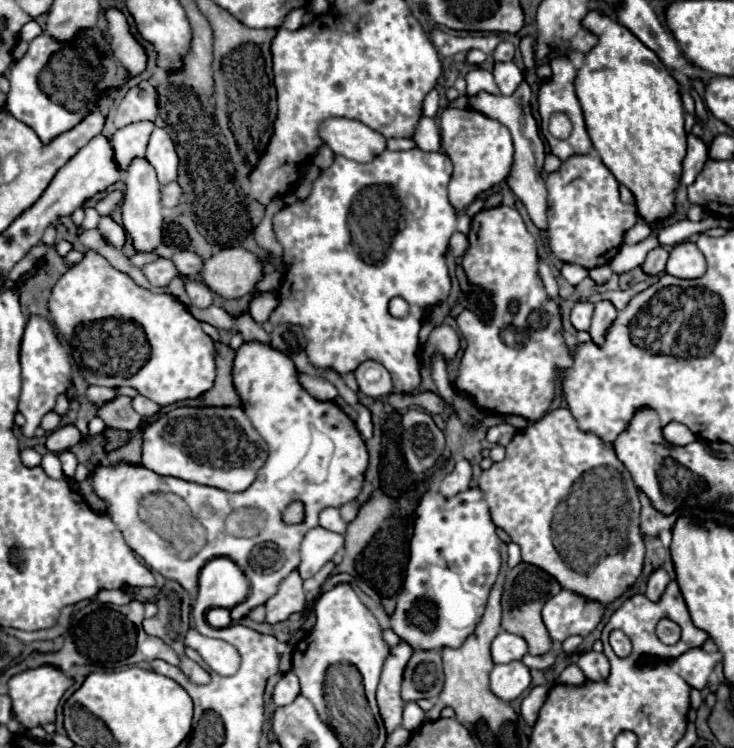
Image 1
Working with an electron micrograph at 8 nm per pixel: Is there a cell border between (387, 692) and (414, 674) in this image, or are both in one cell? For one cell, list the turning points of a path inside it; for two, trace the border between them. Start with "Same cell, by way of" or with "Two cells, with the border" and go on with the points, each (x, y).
Two cells, with the border (405, 703), (401, 697), (402, 676), (410, 656), (415, 651)

